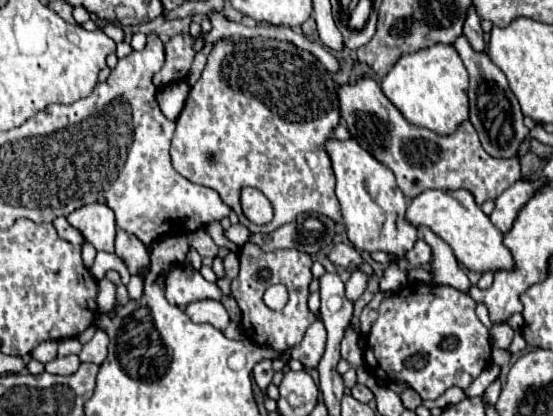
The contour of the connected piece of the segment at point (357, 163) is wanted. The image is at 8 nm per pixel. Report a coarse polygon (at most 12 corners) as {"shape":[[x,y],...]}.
{"shape":[[329,138],[347,236],[403,258],[417,228],[391,170]]}

